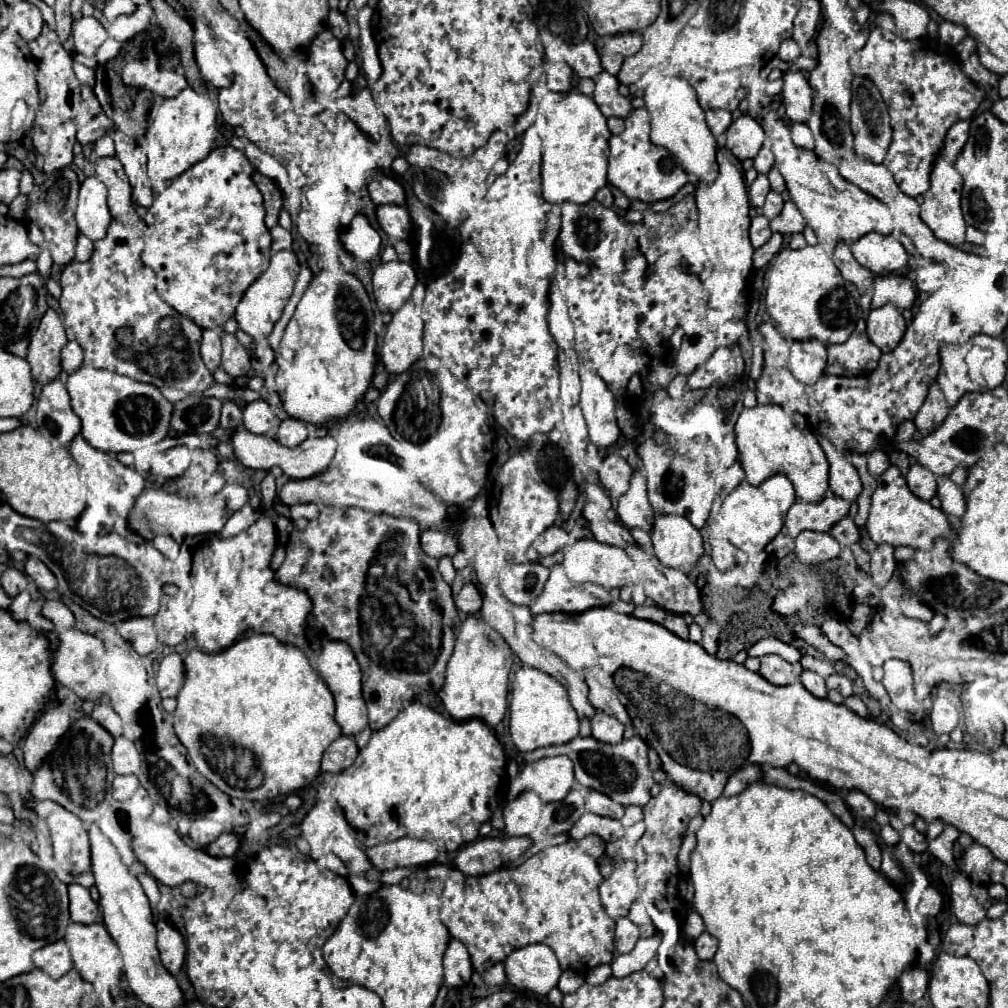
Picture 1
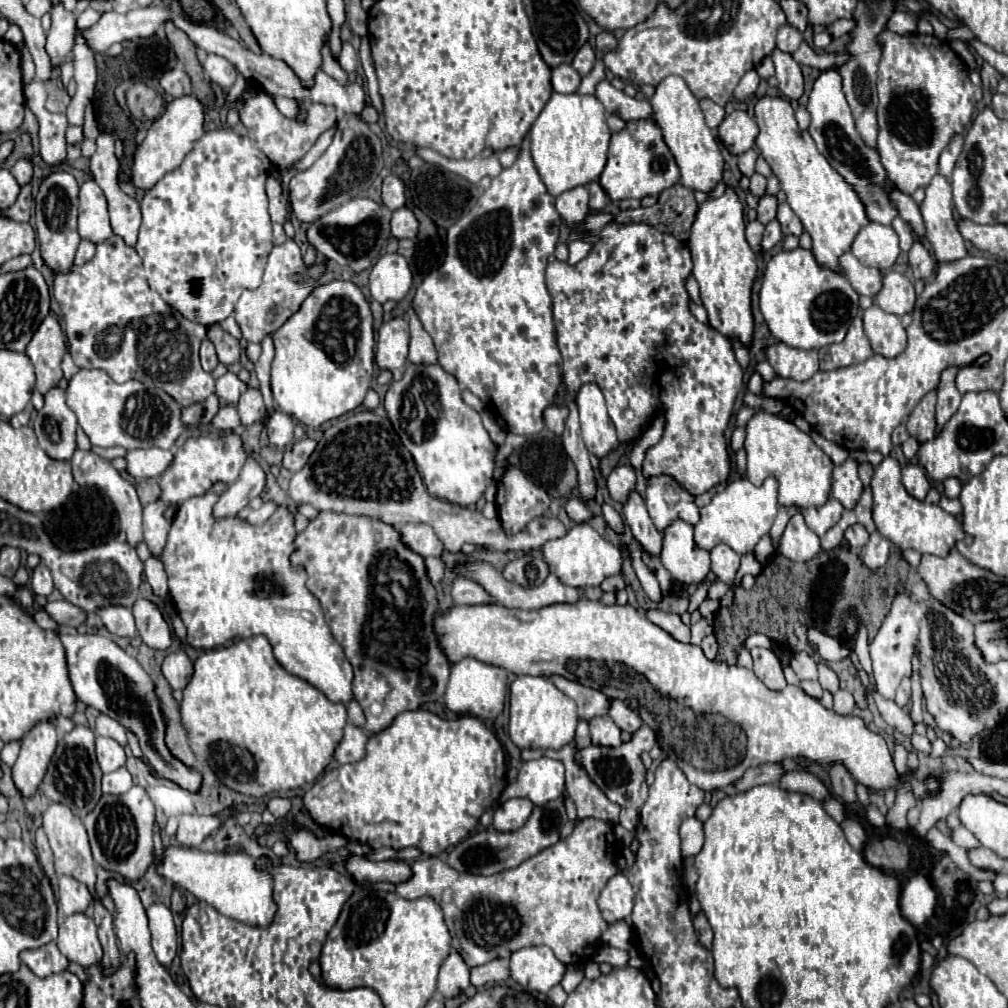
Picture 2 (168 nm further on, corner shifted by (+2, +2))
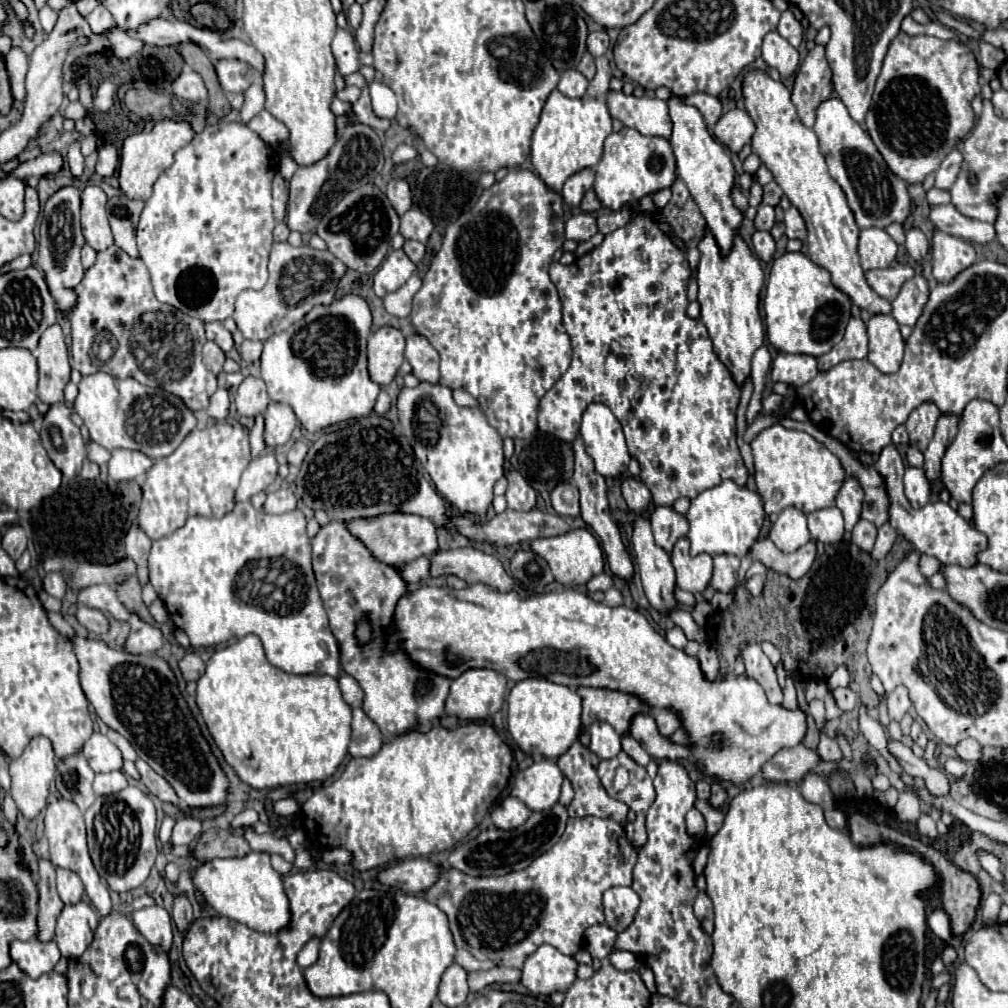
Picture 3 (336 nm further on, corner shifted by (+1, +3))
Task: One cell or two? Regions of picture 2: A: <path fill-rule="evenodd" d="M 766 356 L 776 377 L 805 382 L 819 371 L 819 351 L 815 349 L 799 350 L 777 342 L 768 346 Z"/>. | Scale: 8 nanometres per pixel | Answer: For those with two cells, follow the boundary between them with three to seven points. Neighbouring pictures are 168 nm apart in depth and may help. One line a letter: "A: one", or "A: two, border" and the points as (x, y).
A: one

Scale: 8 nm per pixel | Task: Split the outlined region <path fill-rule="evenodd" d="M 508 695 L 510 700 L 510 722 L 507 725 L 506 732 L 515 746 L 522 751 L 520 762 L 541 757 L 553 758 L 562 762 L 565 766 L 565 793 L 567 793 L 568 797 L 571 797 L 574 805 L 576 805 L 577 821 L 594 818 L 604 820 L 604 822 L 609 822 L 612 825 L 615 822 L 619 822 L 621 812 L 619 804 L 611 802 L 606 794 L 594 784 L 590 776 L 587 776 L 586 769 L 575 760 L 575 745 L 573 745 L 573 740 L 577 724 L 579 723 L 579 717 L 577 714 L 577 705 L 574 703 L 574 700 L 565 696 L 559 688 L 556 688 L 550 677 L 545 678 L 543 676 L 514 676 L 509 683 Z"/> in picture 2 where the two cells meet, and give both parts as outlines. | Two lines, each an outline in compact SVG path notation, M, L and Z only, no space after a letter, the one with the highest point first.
M517 675L509 683L510 719L506 732L515 746L524 749L539 750L562 749L573 743L579 717L574 700L565 696L552 680L543 676Z
M567 744L562 749L530 750L521 752L520 762L541 757L556 759L565 766L565 793L576 805L577 821L586 818L604 820L614 825L619 822L621 807L610 799L587 776L586 769L575 760L575 745Z

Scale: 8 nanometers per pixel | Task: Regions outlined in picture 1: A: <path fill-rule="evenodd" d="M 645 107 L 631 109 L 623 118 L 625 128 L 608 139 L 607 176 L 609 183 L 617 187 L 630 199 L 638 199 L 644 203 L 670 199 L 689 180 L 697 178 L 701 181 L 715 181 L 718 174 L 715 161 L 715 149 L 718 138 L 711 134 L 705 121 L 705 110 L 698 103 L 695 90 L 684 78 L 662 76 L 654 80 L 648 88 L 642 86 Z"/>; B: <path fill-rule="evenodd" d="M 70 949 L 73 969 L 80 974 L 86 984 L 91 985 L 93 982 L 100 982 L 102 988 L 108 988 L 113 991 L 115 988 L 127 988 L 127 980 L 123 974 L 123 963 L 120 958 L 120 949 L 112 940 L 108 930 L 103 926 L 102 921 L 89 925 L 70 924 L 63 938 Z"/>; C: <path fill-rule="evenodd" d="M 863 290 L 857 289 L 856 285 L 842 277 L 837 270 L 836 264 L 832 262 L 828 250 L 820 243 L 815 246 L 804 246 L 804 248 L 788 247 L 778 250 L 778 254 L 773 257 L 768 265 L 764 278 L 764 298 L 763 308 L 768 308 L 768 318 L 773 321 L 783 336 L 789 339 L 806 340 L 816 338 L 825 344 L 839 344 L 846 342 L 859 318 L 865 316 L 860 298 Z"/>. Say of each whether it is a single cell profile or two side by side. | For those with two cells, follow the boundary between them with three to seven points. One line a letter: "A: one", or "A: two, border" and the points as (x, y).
A: two, border (645, 107), (650, 119), (648, 138), (655, 145), (668, 149), (676, 157), (690, 178)
B: one
C: one

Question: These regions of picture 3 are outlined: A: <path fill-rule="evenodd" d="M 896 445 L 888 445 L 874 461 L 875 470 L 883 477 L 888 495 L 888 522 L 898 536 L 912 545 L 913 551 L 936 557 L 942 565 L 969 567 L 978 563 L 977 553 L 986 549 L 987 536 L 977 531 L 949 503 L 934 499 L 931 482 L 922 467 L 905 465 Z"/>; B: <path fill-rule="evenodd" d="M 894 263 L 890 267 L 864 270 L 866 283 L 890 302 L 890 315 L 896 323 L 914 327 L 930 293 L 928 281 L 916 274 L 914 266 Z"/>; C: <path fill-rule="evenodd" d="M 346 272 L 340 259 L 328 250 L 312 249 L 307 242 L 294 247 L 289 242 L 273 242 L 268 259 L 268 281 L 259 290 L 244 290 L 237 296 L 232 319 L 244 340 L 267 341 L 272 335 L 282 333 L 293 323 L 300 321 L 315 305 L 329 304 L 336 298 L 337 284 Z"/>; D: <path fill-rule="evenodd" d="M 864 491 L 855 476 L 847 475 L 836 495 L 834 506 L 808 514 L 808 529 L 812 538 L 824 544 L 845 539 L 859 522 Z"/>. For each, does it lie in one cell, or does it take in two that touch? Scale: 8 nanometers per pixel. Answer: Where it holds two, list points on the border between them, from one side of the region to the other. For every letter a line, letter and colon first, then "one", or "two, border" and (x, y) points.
A: two, border (906, 465), (902, 477), (903, 491), (906, 498), (914, 507), (922, 506), (933, 500)
B: two, border (916, 275), (909, 278), (889, 301)
C: one
D: two, border (835, 504), (843, 517), (844, 529), (847, 533)

